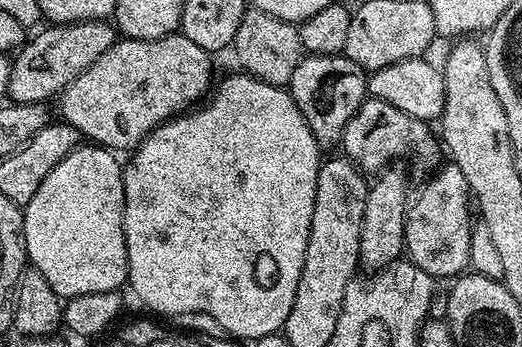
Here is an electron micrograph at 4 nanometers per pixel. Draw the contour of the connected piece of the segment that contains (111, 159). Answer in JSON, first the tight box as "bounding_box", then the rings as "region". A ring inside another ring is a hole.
{"bounding_box":[22,142,127,298],"region":[[[93,142],[83,143],[68,155],[40,182],[40,190],[32,194],[32,202],[24,205],[22,229],[26,239],[26,255],[37,272],[44,274],[48,286],[60,298],[80,294],[117,292],[127,283],[126,235],[124,234],[123,165],[113,151]]]}

